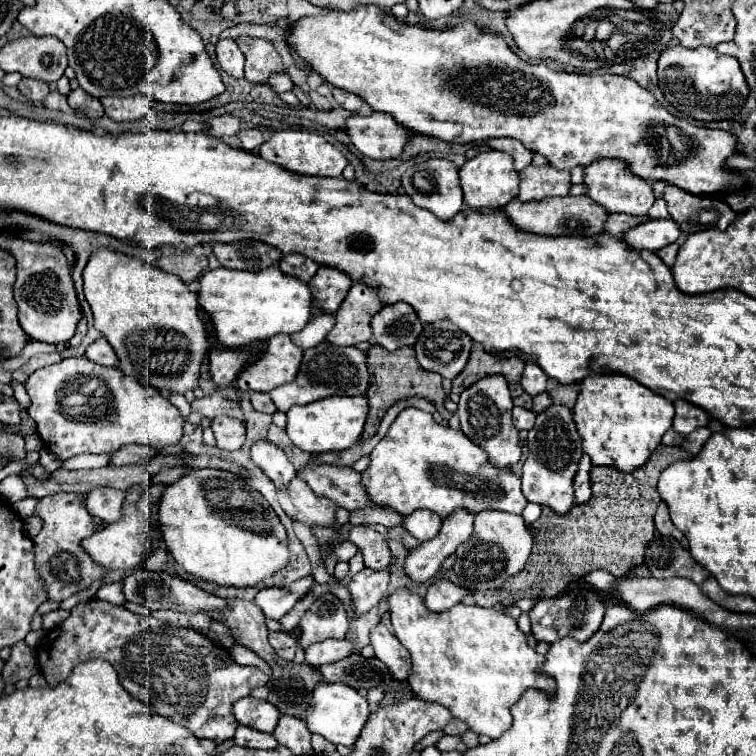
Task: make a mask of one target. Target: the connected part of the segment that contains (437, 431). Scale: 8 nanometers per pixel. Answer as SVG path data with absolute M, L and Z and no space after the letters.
M407 407L395 417L387 435L377 443L369 459L369 467L361 473L361 485L367 489L371 503L401 515L409 515L415 509L429 509L447 517L459 507L473 513L497 509L521 515L527 505L521 491L521 479L511 469L507 469L507 479L503 479L505 469L489 465L485 451L463 431L439 425L431 413L415 407Z

